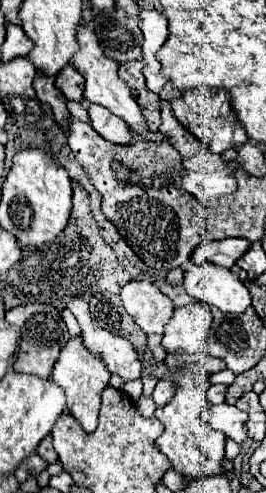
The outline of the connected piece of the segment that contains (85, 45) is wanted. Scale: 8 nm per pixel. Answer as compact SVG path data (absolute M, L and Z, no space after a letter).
M88 26L78 28L78 52L74 54L72 62L74 62L76 70L86 78L86 82L84 82L84 98L88 102L108 108L114 116L122 118L130 126L130 130L136 132L146 142L164 142L164 140L168 140L162 132L150 132L150 128L146 124L146 118L142 116L142 108L138 106L138 102L132 96L132 90L128 88L128 84L124 80L118 78L118 62L114 62L114 60L104 56L104 52L102 52L102 48L100 48L100 44L96 40L96 34Z

